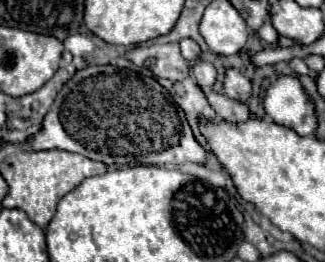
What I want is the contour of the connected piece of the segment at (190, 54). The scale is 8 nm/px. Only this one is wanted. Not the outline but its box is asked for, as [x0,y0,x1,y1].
[179,39,201,61]

